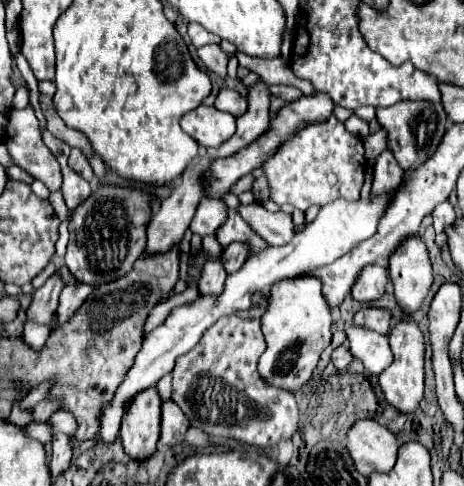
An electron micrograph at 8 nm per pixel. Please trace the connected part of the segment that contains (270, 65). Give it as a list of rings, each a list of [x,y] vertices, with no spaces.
[[[236,53],[239,65],[248,68],[260,76],[268,85],[292,85],[300,89],[304,95],[312,95],[316,89],[306,79],[298,78],[283,57],[279,59],[260,59],[244,53]]]

